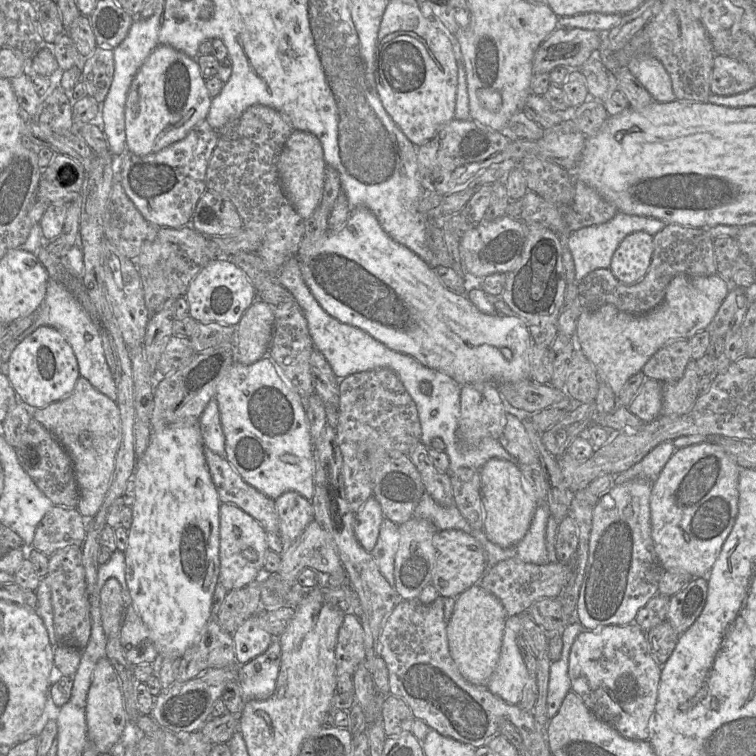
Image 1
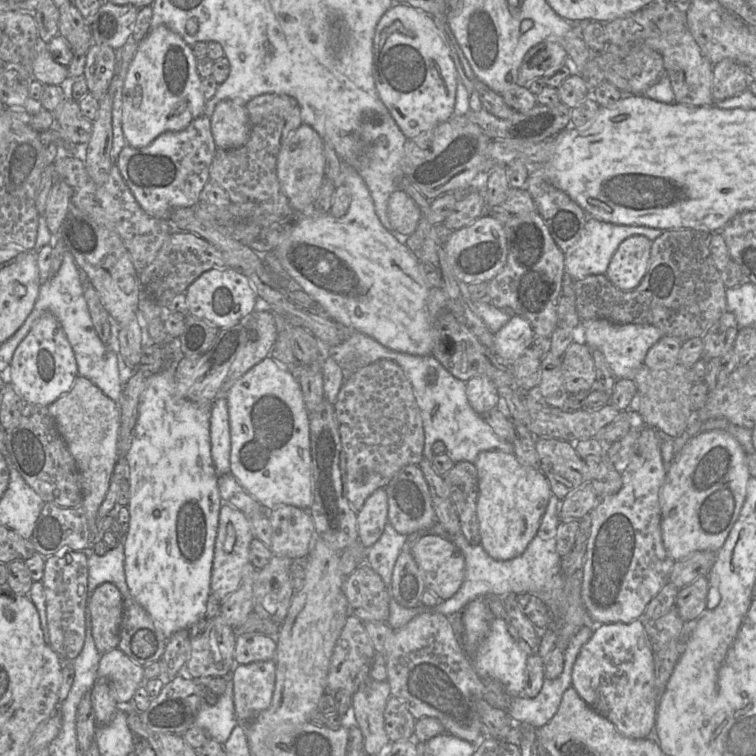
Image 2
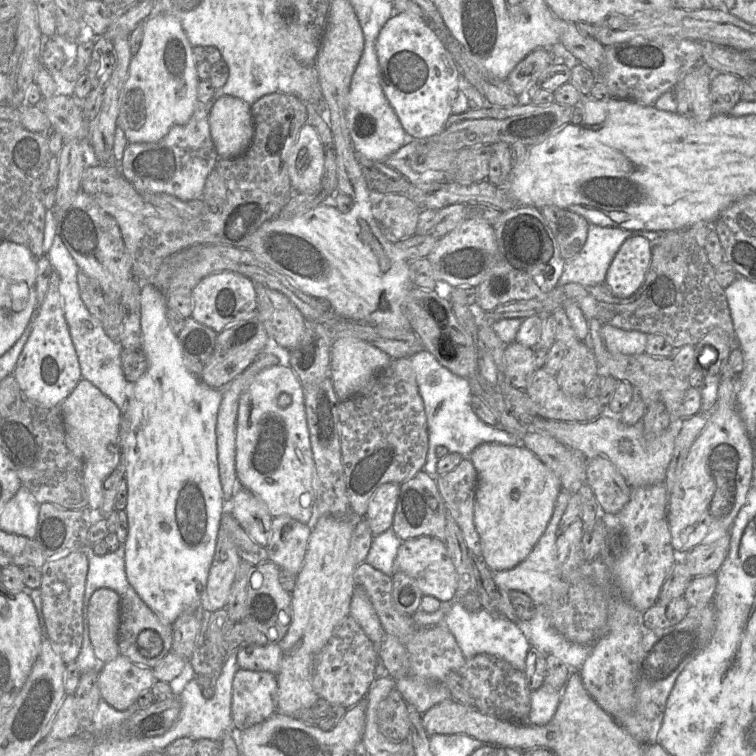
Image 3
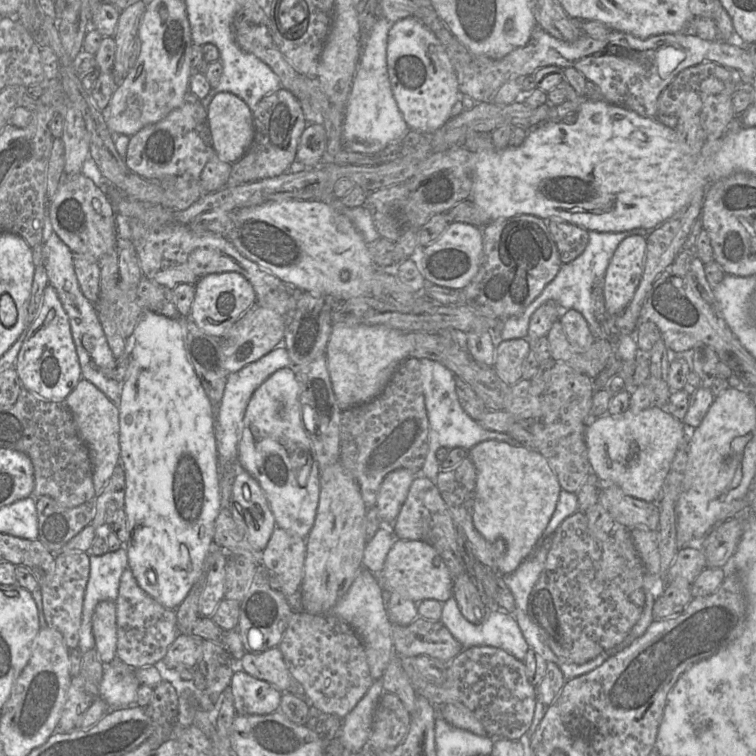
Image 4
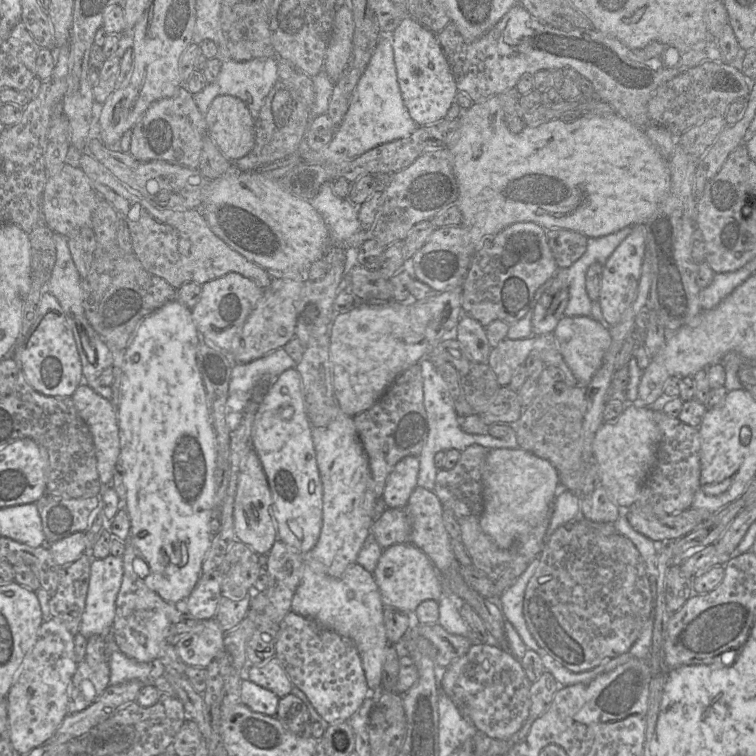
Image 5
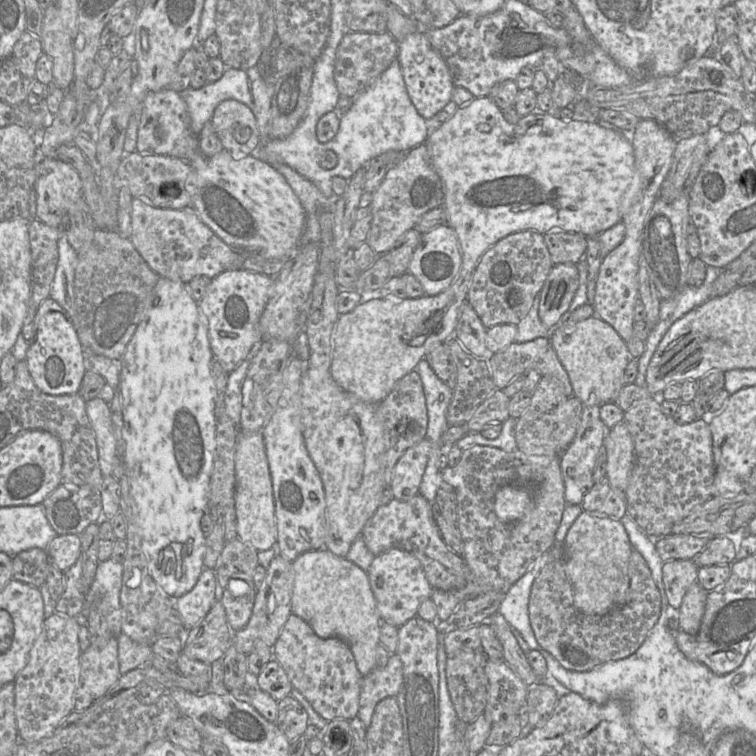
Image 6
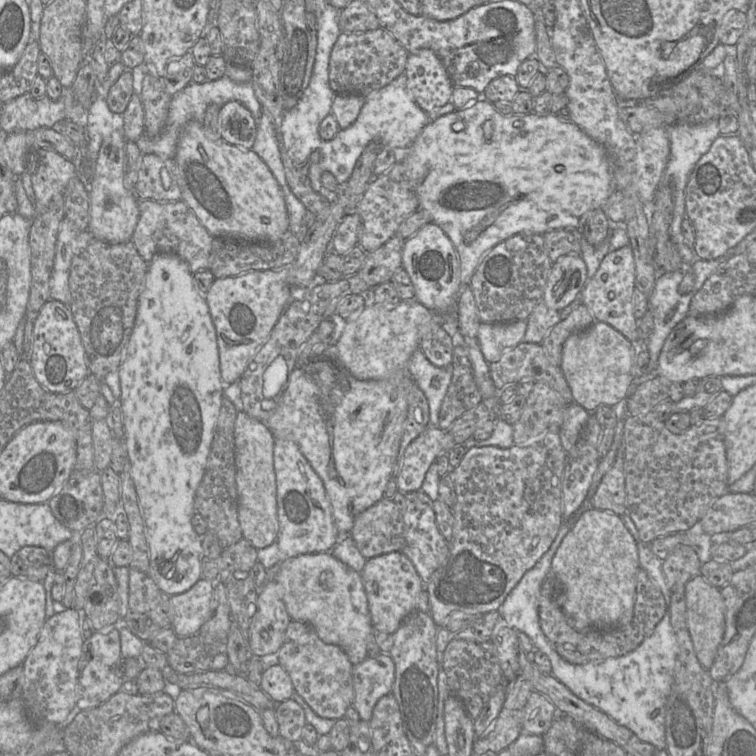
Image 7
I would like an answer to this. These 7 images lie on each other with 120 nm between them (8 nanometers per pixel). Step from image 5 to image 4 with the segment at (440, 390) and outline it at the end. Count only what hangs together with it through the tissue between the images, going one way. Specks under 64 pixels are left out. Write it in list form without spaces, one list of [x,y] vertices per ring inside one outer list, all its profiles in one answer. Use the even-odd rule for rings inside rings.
[[[420,359],[422,386],[425,398],[425,407],[428,416],[428,452],[420,474],[436,484],[440,472],[440,462],[436,452],[440,447],[447,449],[463,448],[469,451],[476,444],[486,440],[506,442],[512,446],[521,446],[507,433],[495,432],[483,428],[479,422],[473,420],[461,407],[455,390],[454,374],[445,366],[434,360]]]

